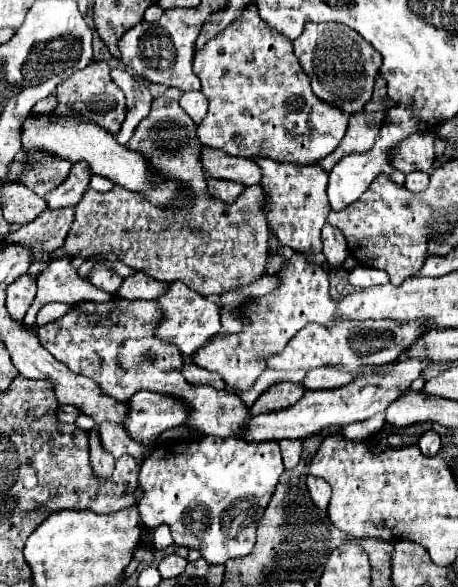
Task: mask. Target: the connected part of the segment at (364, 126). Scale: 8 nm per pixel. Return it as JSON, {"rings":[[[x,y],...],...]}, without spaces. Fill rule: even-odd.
{"rings":[[[377,111],[377,113],[355,113],[349,119],[349,127],[345,133],[345,139],[341,141],[341,145],[327,155],[323,161],[319,161],[319,165],[325,171],[331,171],[331,167],[345,155],[353,153],[353,151],[369,151],[375,145],[375,139],[379,137],[379,127],[383,125],[387,111]]]}

